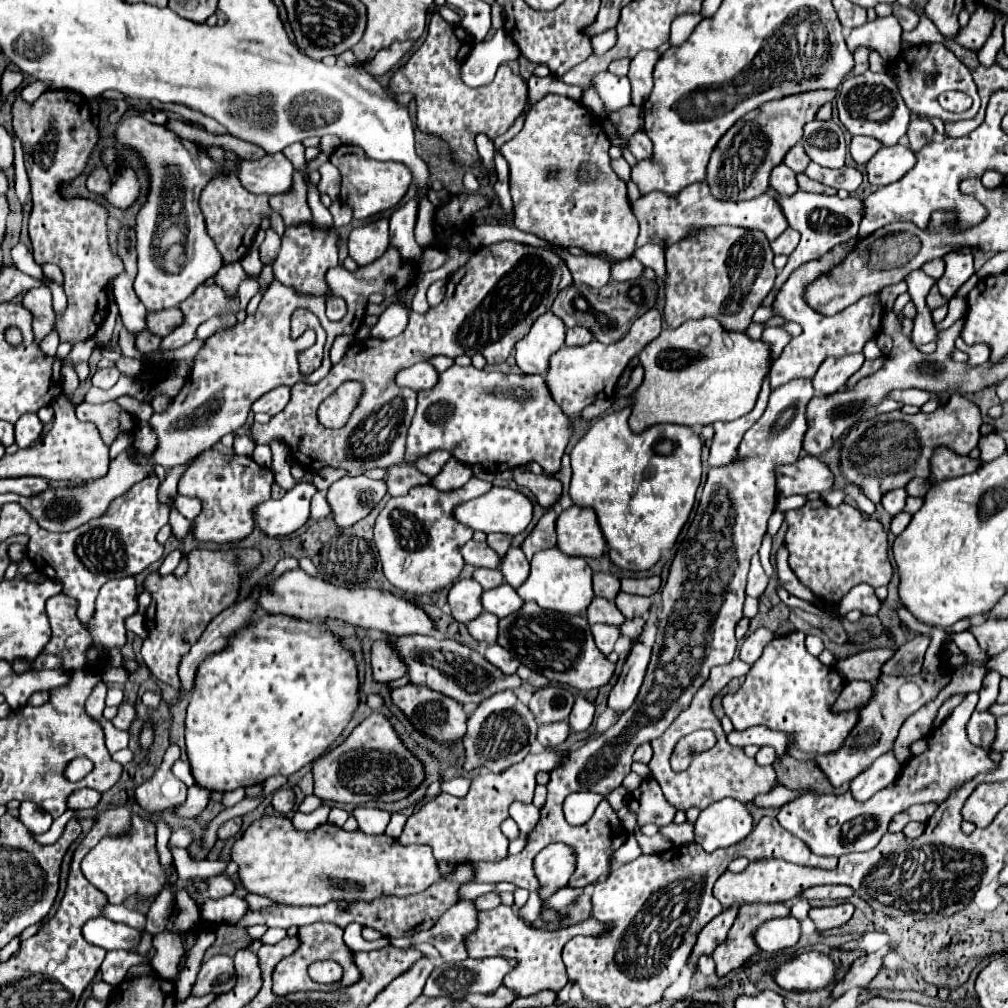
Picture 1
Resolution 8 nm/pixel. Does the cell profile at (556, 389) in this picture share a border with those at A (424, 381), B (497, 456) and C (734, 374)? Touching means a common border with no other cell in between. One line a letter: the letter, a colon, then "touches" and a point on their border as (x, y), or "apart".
A: apart
B: touches (553, 400)
C: touches (649, 342)

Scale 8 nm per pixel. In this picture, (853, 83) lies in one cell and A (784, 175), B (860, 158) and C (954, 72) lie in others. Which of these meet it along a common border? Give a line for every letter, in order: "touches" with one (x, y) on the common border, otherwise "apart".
A: apart
B: touches (869, 136)
C: touches (902, 97)

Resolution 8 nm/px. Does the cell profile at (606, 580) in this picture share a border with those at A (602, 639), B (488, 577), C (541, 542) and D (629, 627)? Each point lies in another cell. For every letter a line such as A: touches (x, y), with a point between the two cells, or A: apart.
A: apart
B: apart
C: apart
D: apart

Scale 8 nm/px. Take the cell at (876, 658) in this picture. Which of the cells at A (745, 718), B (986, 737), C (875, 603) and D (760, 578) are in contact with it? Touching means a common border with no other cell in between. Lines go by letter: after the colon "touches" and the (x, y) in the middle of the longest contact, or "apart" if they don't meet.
A: touches (839, 674)
B: apart
C: apart
D: apart

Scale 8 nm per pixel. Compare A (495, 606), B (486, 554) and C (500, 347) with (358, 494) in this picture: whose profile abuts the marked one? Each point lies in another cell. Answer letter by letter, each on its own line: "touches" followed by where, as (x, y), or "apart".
A: apart
B: apart
C: touches (355, 476)

